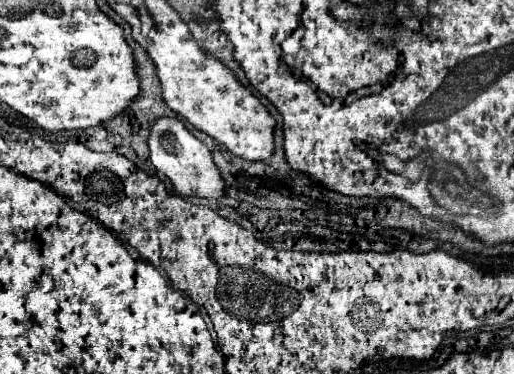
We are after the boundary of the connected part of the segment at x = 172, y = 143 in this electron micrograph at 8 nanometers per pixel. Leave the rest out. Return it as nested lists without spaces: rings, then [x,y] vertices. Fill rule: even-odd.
[[[163,117],[153,125],[151,137],[149,137],[149,161],[153,163],[155,171],[159,175],[165,175],[175,191],[187,197],[199,197],[199,199],[219,199],[225,197],[225,181],[213,161],[211,151],[205,147],[203,141],[199,141],[193,133],[187,131],[185,123],[179,119]]]

